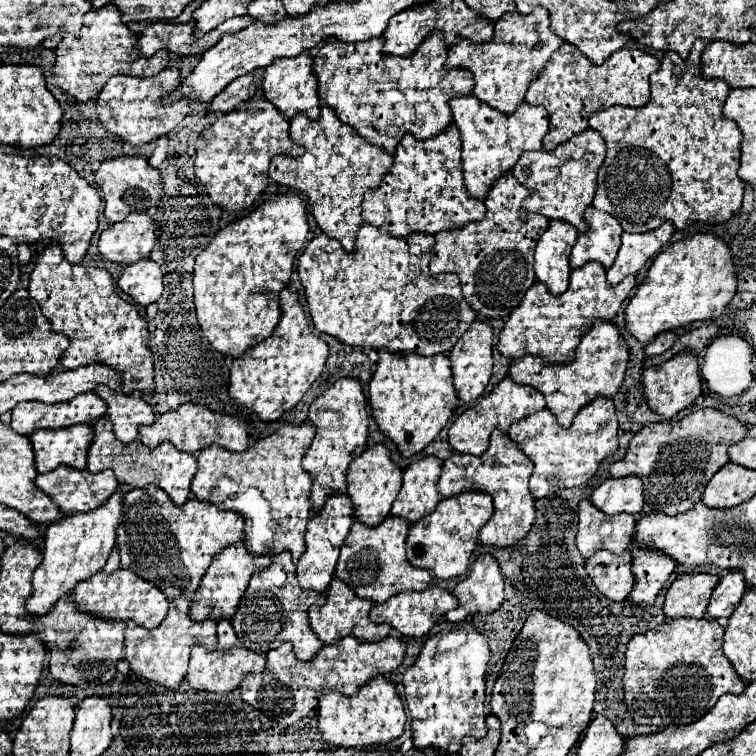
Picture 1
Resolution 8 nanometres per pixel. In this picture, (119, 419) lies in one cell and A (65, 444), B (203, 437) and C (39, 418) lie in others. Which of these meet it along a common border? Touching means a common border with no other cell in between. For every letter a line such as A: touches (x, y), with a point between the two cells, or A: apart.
A: apart
B: touches (146, 424)
C: touches (101, 399)

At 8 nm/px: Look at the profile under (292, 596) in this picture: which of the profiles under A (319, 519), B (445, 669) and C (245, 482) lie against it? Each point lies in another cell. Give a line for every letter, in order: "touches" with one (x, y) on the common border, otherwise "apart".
A: touches (302, 587)
B: apart
C: touches (284, 551)

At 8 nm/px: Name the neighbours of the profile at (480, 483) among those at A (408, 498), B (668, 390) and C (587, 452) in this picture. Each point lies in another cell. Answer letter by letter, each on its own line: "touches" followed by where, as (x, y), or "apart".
A: touches (438, 479)
B: apart
C: touches (529, 459)

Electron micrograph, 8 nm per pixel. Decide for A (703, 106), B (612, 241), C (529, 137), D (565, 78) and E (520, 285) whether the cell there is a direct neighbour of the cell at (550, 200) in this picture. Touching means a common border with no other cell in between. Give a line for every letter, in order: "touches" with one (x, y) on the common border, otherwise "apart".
A: touches (603, 160)
B: touches (585, 221)
C: touches (521, 154)
D: touches (565, 141)
E: touches (524, 186)

